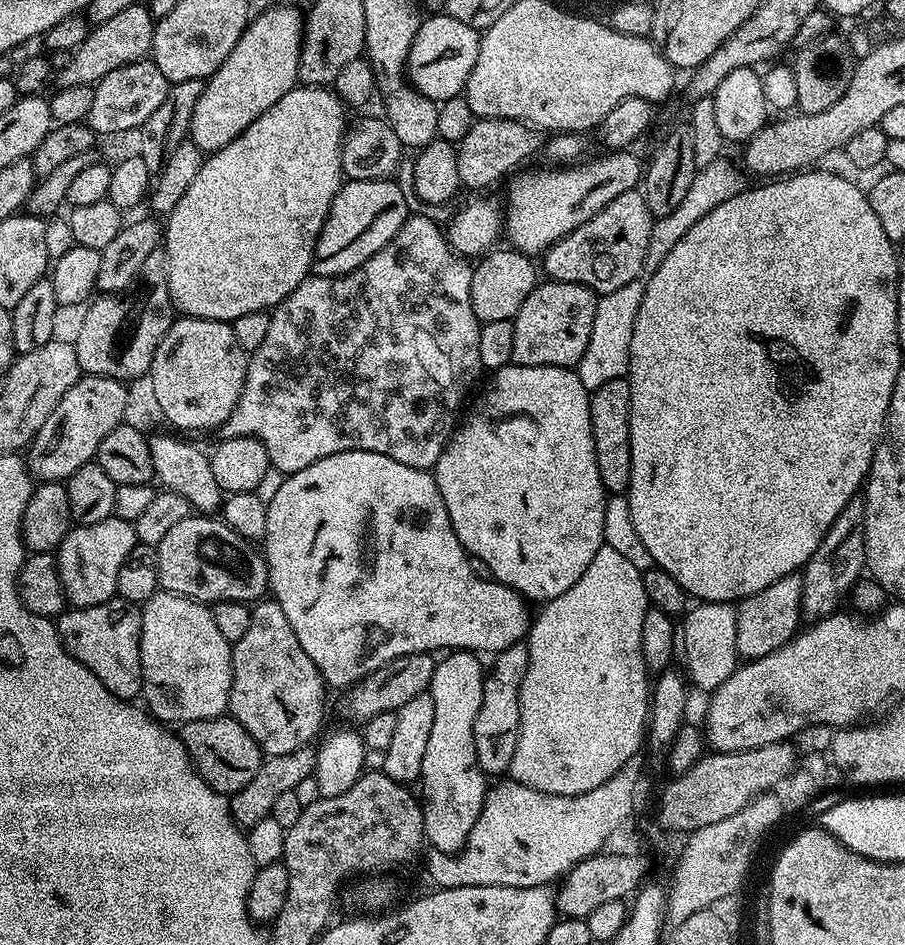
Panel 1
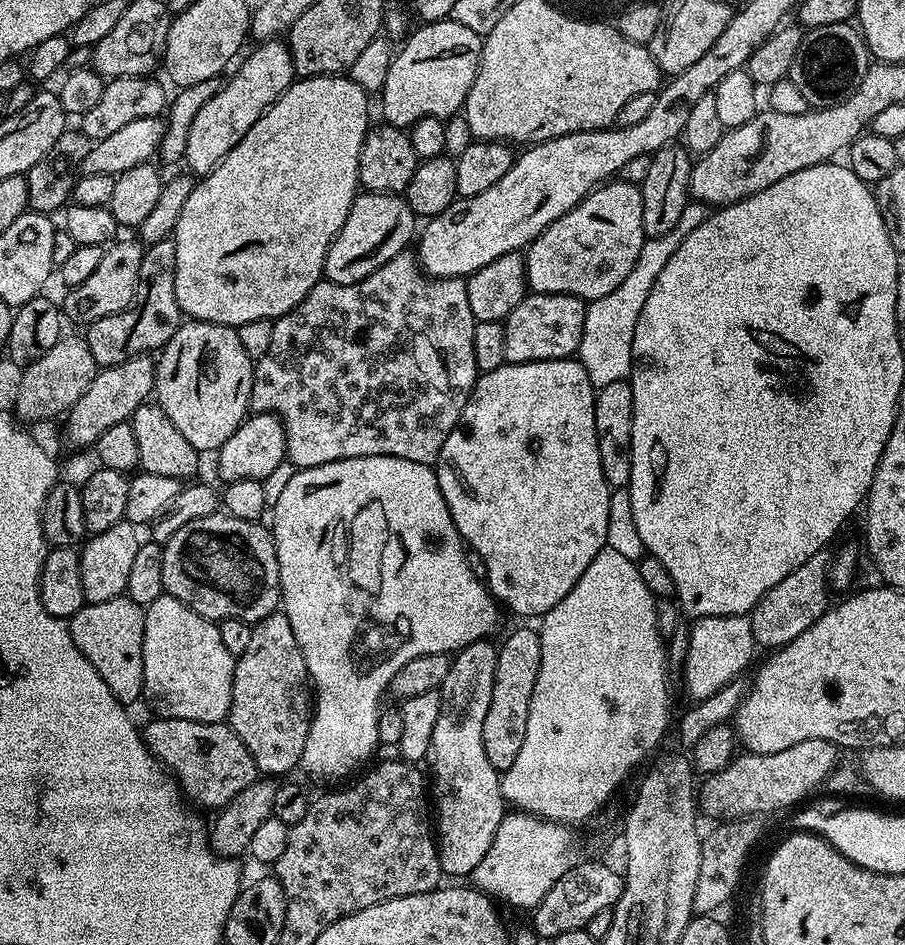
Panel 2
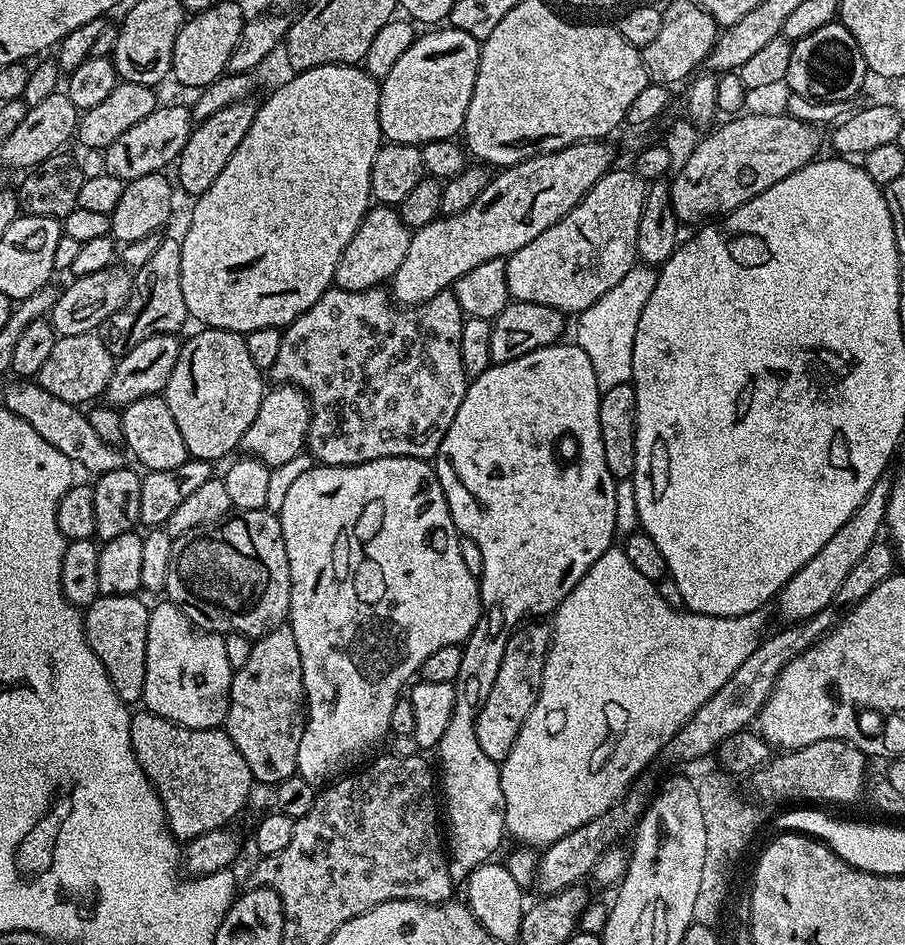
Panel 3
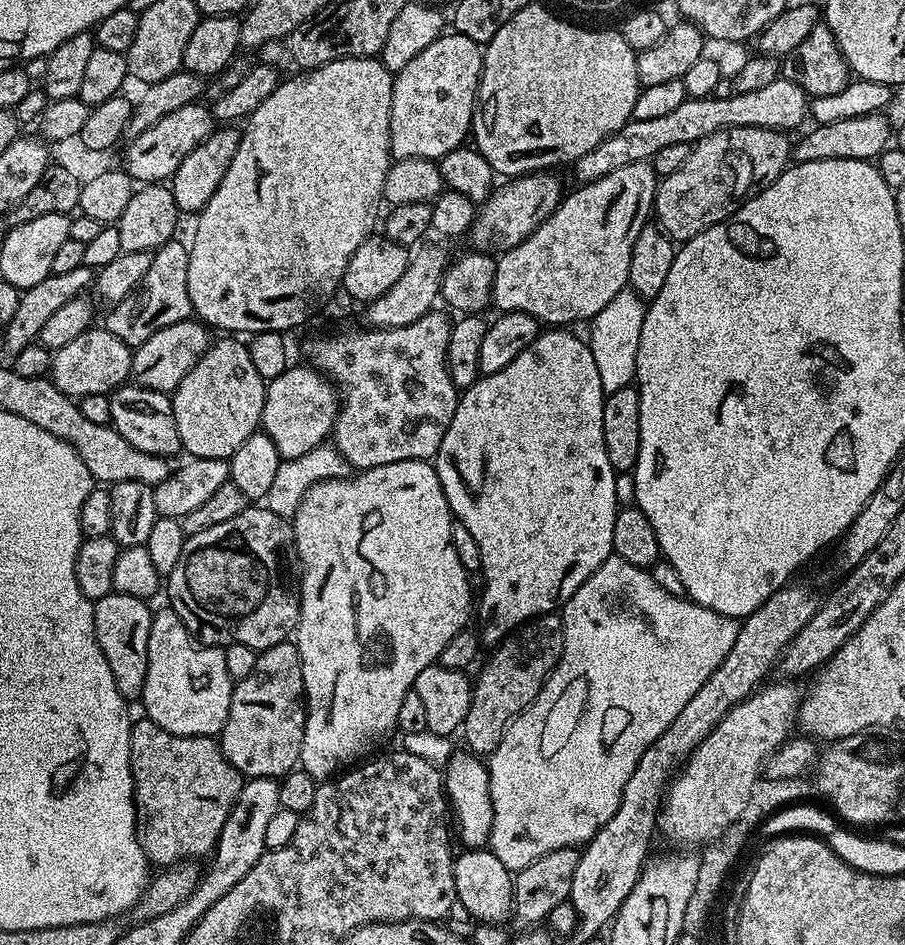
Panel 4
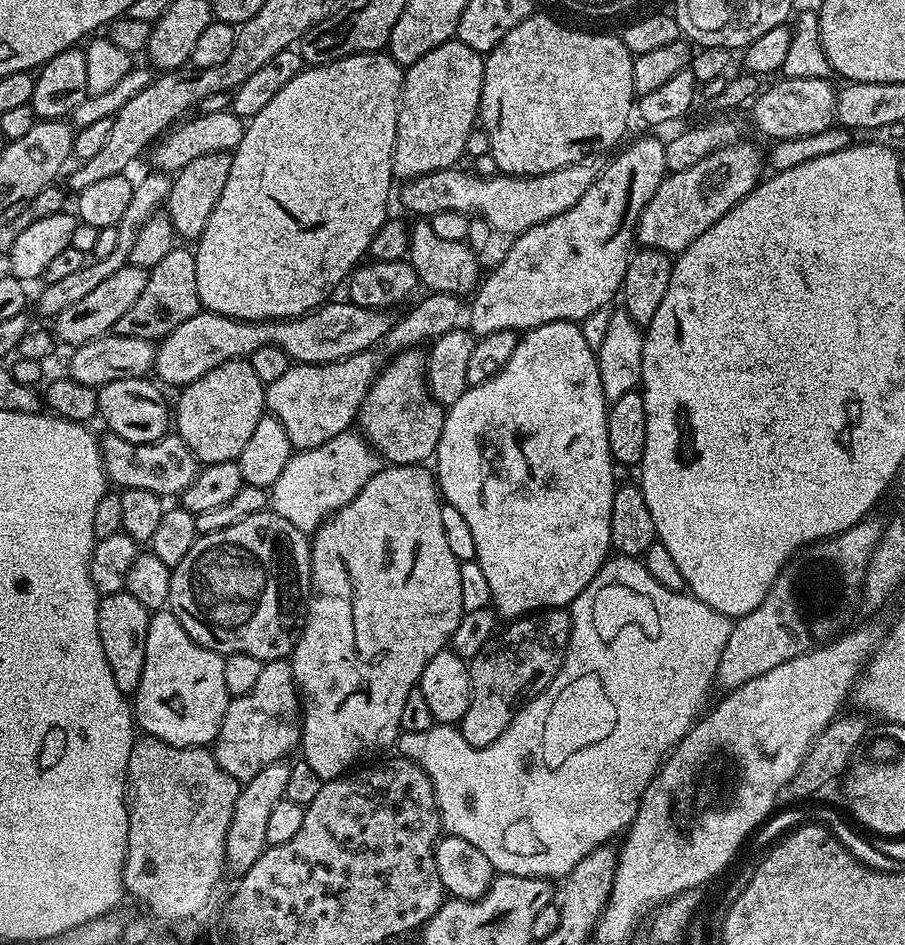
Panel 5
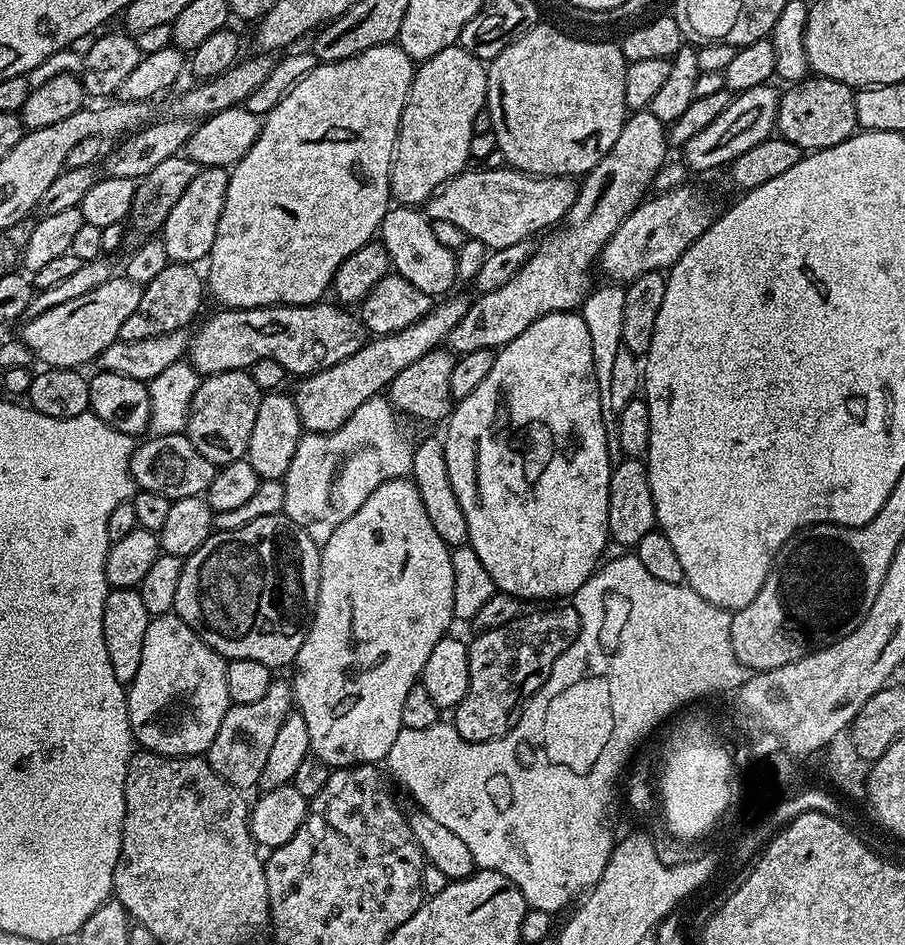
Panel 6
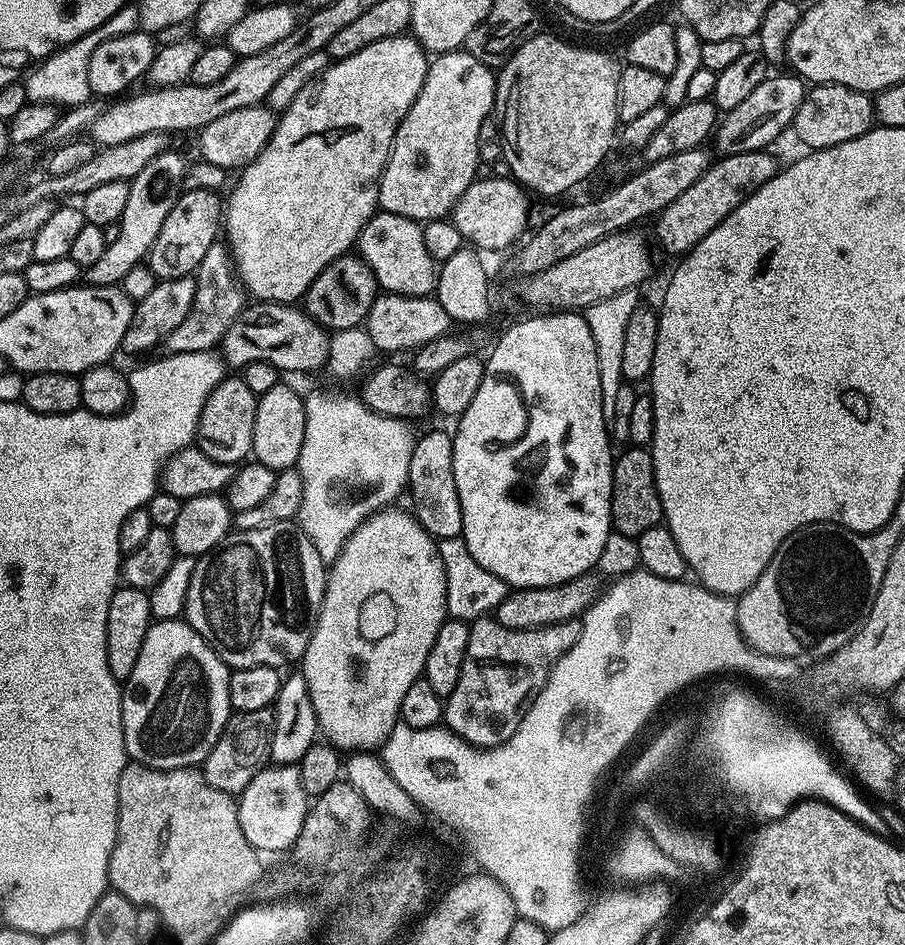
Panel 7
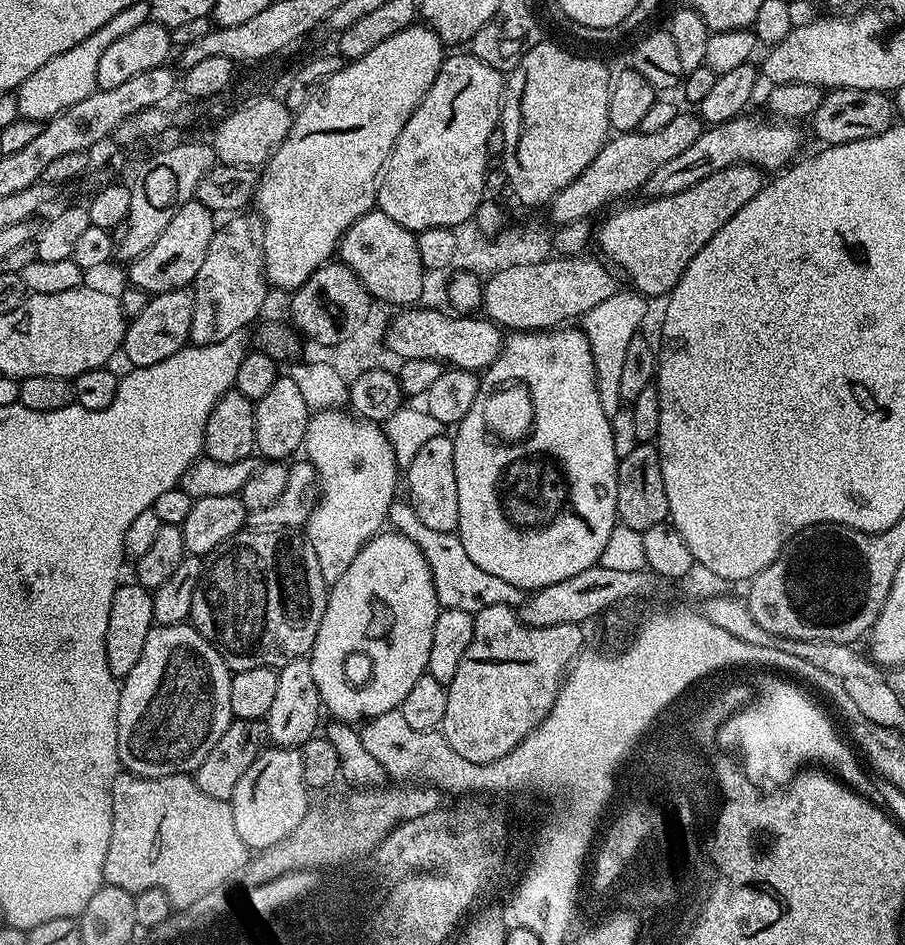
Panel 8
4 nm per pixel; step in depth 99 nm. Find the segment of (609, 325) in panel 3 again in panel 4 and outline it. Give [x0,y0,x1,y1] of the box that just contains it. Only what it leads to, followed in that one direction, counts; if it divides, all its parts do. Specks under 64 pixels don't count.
[586,288,645,394]

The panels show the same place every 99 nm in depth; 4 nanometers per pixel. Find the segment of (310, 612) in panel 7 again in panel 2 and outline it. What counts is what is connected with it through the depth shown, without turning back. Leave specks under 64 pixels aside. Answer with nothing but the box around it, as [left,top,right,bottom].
[162,510,281,625]

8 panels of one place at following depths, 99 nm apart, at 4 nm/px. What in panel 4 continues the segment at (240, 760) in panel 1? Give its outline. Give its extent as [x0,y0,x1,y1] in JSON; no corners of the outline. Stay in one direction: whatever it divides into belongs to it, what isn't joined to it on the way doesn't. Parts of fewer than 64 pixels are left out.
[128,718,245,866]

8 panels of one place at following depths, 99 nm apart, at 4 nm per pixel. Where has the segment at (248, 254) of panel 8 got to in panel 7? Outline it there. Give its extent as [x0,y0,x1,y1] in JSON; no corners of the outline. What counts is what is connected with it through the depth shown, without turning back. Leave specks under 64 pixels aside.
[162,243,246,355]

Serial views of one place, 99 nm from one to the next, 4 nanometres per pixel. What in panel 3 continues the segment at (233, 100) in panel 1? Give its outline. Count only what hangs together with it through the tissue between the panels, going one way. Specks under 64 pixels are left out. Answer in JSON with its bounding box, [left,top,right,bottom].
[174,99,257,198]

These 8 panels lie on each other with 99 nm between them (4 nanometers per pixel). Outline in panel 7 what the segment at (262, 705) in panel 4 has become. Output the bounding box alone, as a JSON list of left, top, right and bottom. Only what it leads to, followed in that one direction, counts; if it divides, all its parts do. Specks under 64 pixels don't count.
[202,708,275,792]

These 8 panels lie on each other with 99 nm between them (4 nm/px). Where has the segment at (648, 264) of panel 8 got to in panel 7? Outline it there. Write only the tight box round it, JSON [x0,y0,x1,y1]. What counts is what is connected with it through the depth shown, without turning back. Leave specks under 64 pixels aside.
[656,150,778,254]

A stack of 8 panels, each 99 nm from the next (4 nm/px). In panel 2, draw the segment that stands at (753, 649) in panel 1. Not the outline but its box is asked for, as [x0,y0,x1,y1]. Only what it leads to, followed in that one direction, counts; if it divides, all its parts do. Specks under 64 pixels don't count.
[750,551,830,650]

